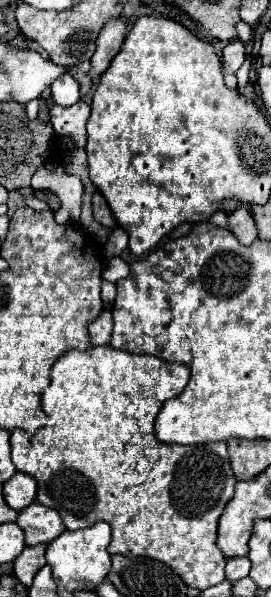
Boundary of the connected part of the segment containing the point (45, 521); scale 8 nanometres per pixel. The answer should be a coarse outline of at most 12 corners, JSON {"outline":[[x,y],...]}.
{"outline":[[38,502],[16,524],[26,546],[48,544],[66,530],[60,514]]}

